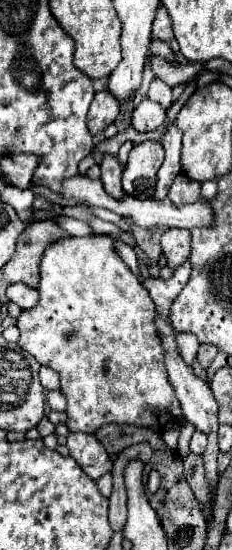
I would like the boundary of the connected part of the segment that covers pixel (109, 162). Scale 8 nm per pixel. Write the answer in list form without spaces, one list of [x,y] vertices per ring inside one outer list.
[[[104,155],[102,163],[102,183],[104,183],[104,189],[108,195],[112,195],[114,199],[122,199],[124,197],[124,191],[122,191],[122,185],[120,185],[120,179],[122,179],[122,165],[118,163],[118,159],[114,155]]]

